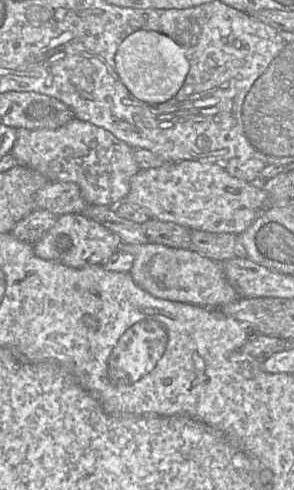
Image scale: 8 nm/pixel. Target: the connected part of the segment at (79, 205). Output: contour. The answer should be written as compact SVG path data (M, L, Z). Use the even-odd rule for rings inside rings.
M48 182L36 192L34 204L36 209L47 210L57 216L82 213L88 206L80 187L73 182Z

